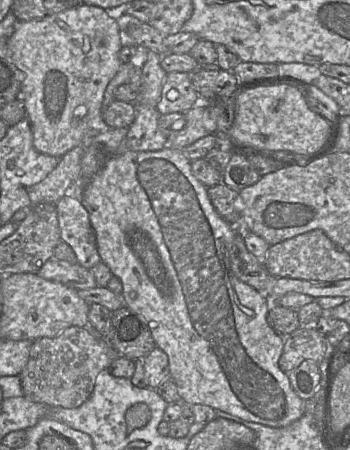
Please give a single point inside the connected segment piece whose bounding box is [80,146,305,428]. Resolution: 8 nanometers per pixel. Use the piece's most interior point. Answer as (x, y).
(156, 229)

